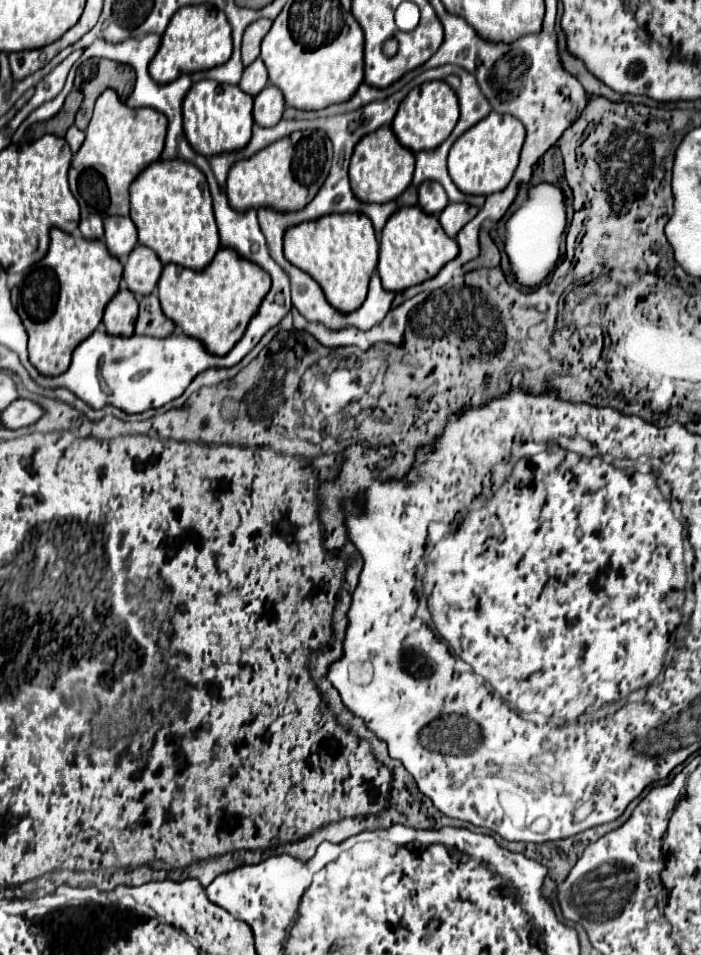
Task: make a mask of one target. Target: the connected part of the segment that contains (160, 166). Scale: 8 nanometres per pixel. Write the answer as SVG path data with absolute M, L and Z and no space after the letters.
M158 160L150 164L130 186L130 218L138 228L138 244L148 246L156 252L162 264L178 264L190 270L206 268L220 248L220 238L216 232L216 220L212 216L212 198L204 174L194 164L184 164L182 160Z

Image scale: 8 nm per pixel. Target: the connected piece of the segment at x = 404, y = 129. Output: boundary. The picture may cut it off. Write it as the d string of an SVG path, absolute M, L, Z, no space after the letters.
M428 82L410 90L410 94L402 100L392 122L392 130L404 148L412 152L422 152L438 148L450 136L456 122L458 122L458 100L452 88L448 88L444 82Z

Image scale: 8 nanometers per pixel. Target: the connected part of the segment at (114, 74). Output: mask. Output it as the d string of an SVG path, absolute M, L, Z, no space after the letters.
M90 58L88 62L84 62L82 84L80 84L80 92L84 94L84 102L76 114L76 128L86 130L88 122L92 118L94 102L104 90L112 88L118 92L118 96L122 100L126 100L126 96L132 92L134 78L136 76L134 76L132 68L128 68L124 64L116 64L112 60Z

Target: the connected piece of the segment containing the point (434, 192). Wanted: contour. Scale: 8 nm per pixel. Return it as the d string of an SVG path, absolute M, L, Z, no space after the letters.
M424 182L420 188L418 188L418 206L426 212L426 214L434 214L438 216L446 204L448 204L448 198L446 198L446 192L440 184L436 182Z

